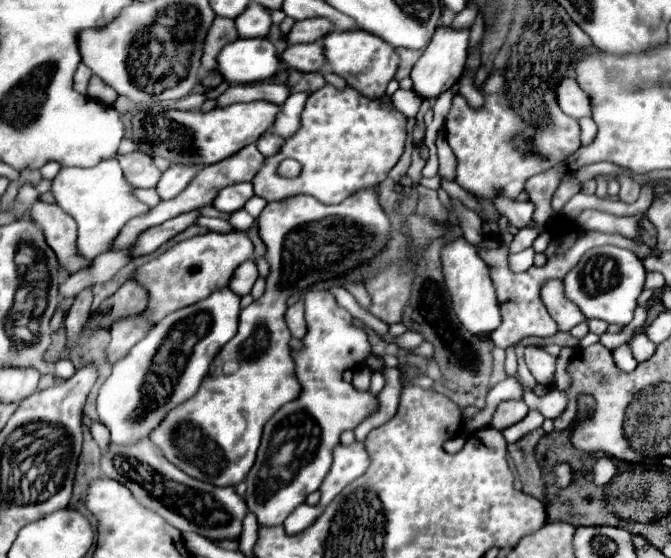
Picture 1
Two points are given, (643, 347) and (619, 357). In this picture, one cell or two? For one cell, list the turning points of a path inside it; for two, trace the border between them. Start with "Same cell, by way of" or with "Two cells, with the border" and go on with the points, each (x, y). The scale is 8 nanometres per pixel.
Two cells, with the border (629, 343), (634, 358), (639, 363)

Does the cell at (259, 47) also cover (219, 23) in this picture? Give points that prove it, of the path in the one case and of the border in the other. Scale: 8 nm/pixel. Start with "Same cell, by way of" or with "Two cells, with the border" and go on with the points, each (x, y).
Two cells, with the border (217, 69), (217, 57), (219, 56), (219, 53), (222, 51), (222, 48), (225, 48), (228, 44), (235, 42), (239, 37)

